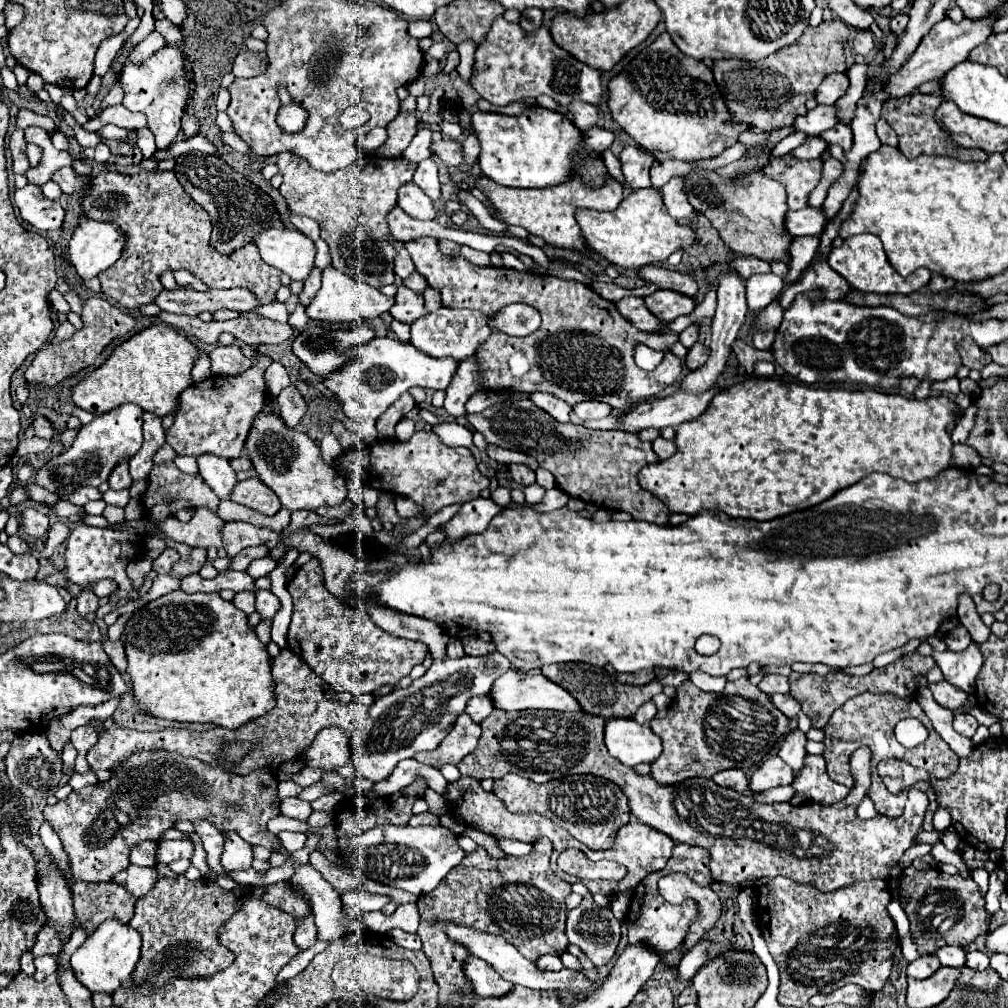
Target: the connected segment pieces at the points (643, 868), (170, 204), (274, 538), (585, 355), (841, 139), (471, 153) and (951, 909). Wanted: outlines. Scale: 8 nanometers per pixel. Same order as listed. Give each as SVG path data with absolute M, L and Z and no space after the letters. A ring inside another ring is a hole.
M627 823L625 827L619 829L619 833L615 835L615 843L611 849L607 851L593 851L587 847L587 857L591 861L599 861L599 859L609 859L609 861L617 861L617 863L624 865L627 869L627 875L615 883L615 881L583 881L585 887L591 891L591 893L603 893L603 895L617 895L621 891L625 891L627 887L637 887L639 881L649 875L651 871L657 871L661 867L665 867L667 859L671 857L671 851L673 851L673 841L665 835L665 833L659 833L643 823Z
M141 171L137 175L121 175L121 173L99 173L91 181L93 193L83 197L81 207L85 217L95 219L95 221L111 221L119 225L127 233L127 245L123 249L123 255L103 273L99 273L101 281L101 291L119 301L127 309L137 309L139 305L153 303L155 295L159 293L159 275L165 269L187 269L195 273L207 287L217 287L217 289L229 289L229 287L247 287L251 289L263 303L275 301L275 295L281 287L281 273L279 269L267 265L261 257L259 251L255 249L255 243L245 245L245 249L237 249L231 255L219 255L219 251L211 249L211 217L209 213L203 211L201 205L195 205L191 197L187 197L187 191L183 185L179 185L177 177L173 171Z
M231 521L223 525L223 541L227 553L233 557L241 549L251 545L267 545L269 549L273 549L279 543L279 533L241 521Z
M419 237L419 241L407 241L407 251L417 267L417 271L427 279L429 287L433 287L445 307L465 307L465 309L479 309L487 315L495 313L495 309L501 309L503 305L509 303L527 303L535 309L539 309L543 323L541 327L531 333L529 337L509 337L505 333L493 333L481 349L477 349L477 363L479 363L479 379L481 379L481 389L485 391L525 391L525 393L535 393L535 391L545 391L551 393L571 407L579 403L581 399L585 401L603 401L609 403L613 409L631 409L639 401L649 401L657 393L669 389L671 385L677 383L683 365L677 355L673 355L671 347L679 341L679 335L675 331L655 331L655 333L645 333L639 331L635 325L631 325L615 307L613 301L603 299L595 291L591 291L587 285L579 281L567 281L561 277L553 275L531 275L531 273L521 273L515 269L507 267L479 267L469 263L465 257L449 257L441 253L437 239L431 237ZM641 341L653 349L659 349L665 353L661 365L647 373L639 369L633 361L633 343Z
M837 123L837 125L831 127L831 129L827 129L827 133L821 133L819 137L821 137L823 141L827 141L827 144L837 144L843 147L843 149L851 149L853 144L851 128L847 127L847 125L841 125L841 123Z
M471 133L465 141L463 141L463 153L465 153L465 163L459 167L463 171L471 169L471 163L475 161L475 155L479 153L479 141L475 139L475 133Z
M911 865L911 867L907 867L901 873L901 879L899 881L901 881L901 889L911 895L911 901L905 905L905 913L909 917L911 935L915 937L919 955L933 953L935 949L939 949L943 945L959 945L959 947L965 947L965 945L973 943L977 935L983 935L983 933L989 931L989 923L991 923L991 917L993 915L985 909L985 899L979 893L979 885L973 879L963 879L961 875L949 875L949 873L943 873L941 869L917 871Z

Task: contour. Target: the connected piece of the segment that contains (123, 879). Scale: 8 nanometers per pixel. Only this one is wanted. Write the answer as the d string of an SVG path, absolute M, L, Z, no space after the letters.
M129 865L127 869L119 871L113 881L123 885L129 893L133 893L139 899L139 897L143 897L145 893L149 893L155 887L155 883L159 881L159 873L157 873L155 867Z

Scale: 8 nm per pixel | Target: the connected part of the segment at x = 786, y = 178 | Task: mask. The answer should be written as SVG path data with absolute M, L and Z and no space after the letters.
M785 155L777 161L771 161L763 169L763 173L769 179L785 185L787 205L789 205L789 209L797 211L797 209L809 207L809 195L821 181L823 161L821 159L797 161L797 159L791 159L789 155Z

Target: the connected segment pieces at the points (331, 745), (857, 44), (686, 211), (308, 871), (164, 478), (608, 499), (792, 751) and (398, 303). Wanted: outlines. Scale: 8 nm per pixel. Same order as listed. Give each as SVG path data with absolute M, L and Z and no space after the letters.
M323 729L315 741L311 743L311 747L305 751L305 765L307 767L323 767L323 769L333 769L333 767L341 767L345 763L351 761L351 733L343 733L343 729Z
M859 31L855 41L853 41L853 49L855 49L857 55L863 55L863 57L871 55L873 49L875 49L875 41L873 41L871 33L869 31Z
M673 177L669 183L665 183L659 189L659 193L661 193L661 197L665 201L665 207L667 207L667 211L673 219L693 223L693 207L687 201L683 177Z
M309 863L299 865L297 873L293 873L289 881L299 885L309 899L319 931L319 941L333 943L347 935L347 915L343 913L341 895L331 887L329 881L323 879L323 875L315 867L311 867Z
M173 461L153 465L153 469L147 477L147 491L143 495L143 503L145 503L145 515L157 523L165 521L169 517L177 517L179 511L195 513L195 509L199 509L199 507L209 507L213 513L217 513L217 509L219 509L219 499L215 495L211 495L211 487L207 487L203 483L203 477L199 473L197 475L183 473Z
M531 399L493 405L483 413L467 415L467 421L487 439L487 443L535 457L539 467L549 469L555 477L555 485L569 497L577 497L585 503L611 511L625 511L633 519L669 525L669 509L663 501L659 501L659 497L647 489L641 489L637 477L645 465L659 463L651 441L641 441L635 433L601 431L573 423L559 423L547 411L533 405Z
M797 729L797 731L791 731L791 733L785 737L785 741L783 741L781 749L779 749L779 757L793 769L795 775L801 773L803 761L805 761L805 757L807 757L805 743L807 743L805 733Z
M401 285L397 289L395 305L391 307L391 315L393 315L393 319L403 321L403 323L413 323L415 319L427 315L427 311L423 307L423 295L419 295L419 293L407 289L405 285Z

